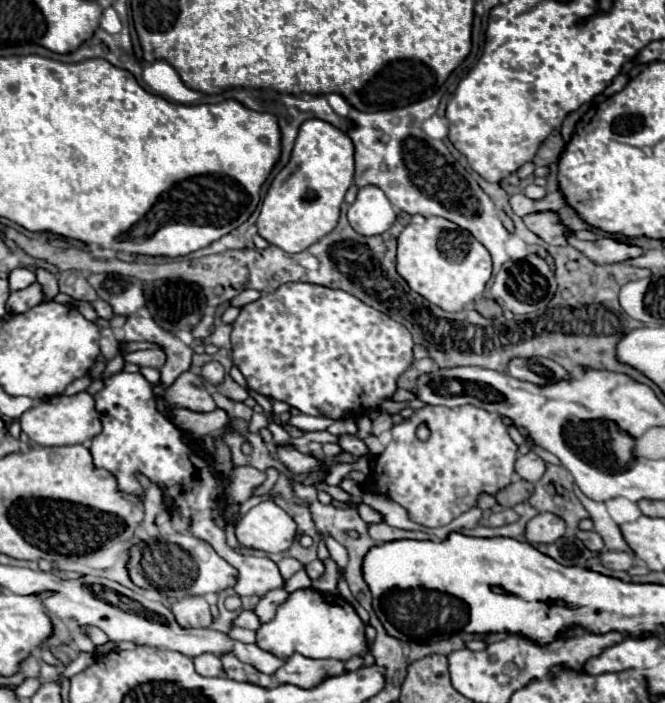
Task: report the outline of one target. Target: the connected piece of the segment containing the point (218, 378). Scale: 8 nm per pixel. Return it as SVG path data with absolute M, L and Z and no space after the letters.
M207 362L203 368L201 368L201 374L199 374L207 384L211 386L219 386L225 378L225 372L223 372L223 366L219 362Z

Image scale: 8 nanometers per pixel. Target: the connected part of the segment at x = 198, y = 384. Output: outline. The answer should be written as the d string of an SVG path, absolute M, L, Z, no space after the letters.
M190 370L184 372L165 391L165 400L172 408L183 407L196 412L215 410L215 402L203 380Z

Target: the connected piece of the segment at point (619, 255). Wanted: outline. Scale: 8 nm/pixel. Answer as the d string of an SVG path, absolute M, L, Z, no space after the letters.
M569 233L569 245L577 248L581 254L585 254L591 262L605 266L605 264L619 264L631 258L639 258L645 254L641 246L627 244L613 236L603 236L593 241L579 240L573 233Z

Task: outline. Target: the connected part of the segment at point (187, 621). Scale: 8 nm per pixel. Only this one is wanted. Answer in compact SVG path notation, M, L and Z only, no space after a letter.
M187 596L171 604L171 610L179 624L193 628L207 628L213 622L211 606L203 596Z

